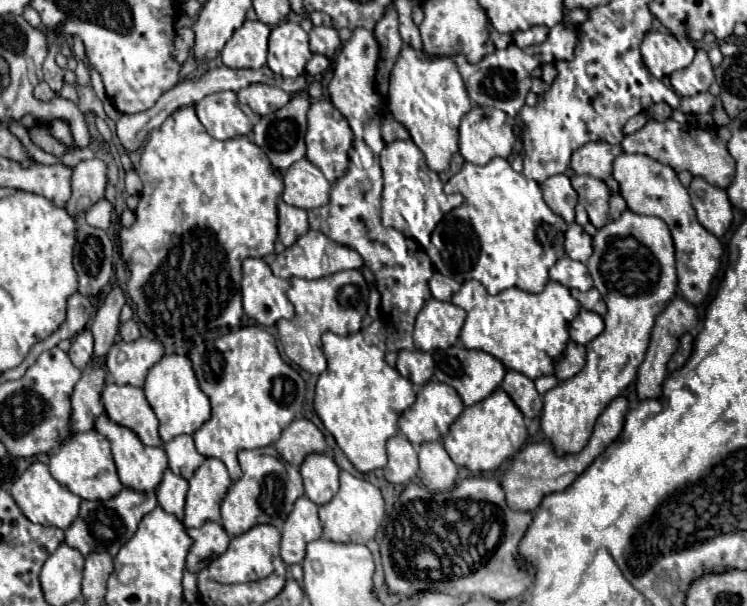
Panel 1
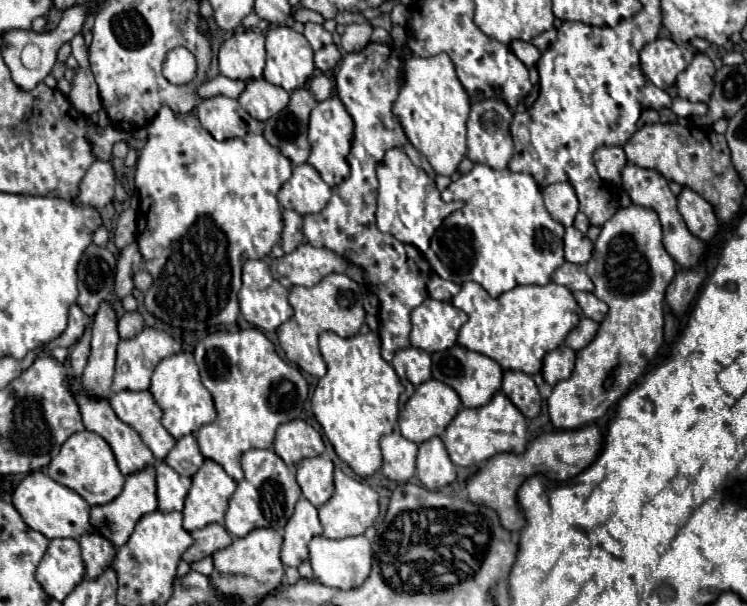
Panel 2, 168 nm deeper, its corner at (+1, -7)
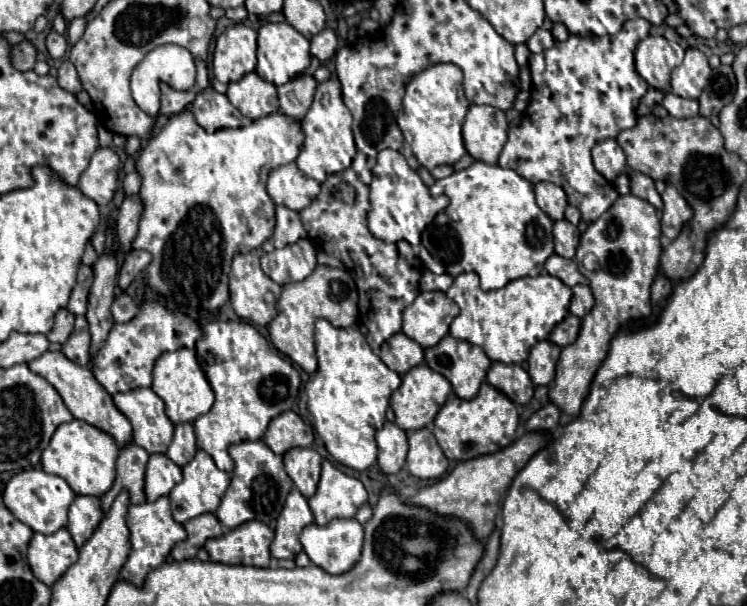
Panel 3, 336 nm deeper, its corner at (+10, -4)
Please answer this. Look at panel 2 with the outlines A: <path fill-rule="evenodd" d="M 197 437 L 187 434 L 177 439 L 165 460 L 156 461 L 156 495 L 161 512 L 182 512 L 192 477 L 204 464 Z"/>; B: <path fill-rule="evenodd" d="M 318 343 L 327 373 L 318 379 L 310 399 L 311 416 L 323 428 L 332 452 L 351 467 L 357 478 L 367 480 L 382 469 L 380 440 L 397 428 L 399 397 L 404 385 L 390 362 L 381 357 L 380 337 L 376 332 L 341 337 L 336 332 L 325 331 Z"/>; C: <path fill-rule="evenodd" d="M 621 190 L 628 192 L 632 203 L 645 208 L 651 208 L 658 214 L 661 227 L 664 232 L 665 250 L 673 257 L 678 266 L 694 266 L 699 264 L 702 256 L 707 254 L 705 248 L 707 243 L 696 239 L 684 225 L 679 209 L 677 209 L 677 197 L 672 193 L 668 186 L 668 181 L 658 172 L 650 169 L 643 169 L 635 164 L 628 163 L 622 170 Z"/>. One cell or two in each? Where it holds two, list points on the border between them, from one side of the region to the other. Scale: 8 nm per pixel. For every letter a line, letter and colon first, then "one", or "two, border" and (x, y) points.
A: two, border (163, 461), (179, 473), (191, 477)
B: one
C: one

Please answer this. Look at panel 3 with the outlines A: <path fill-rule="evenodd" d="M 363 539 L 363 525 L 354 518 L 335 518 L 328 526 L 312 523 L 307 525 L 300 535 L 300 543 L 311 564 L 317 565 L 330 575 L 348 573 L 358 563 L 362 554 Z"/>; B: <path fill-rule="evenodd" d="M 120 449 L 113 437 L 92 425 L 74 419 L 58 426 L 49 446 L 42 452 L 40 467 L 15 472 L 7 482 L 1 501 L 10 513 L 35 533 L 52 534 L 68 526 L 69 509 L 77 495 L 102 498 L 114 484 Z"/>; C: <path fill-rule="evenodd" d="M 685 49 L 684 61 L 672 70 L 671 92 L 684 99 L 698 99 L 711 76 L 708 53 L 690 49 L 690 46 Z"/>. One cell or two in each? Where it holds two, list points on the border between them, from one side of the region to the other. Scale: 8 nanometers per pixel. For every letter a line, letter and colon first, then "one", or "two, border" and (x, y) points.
A: one
B: two, border (40, 468), (50, 474), (57, 474), (76, 495)
C: one

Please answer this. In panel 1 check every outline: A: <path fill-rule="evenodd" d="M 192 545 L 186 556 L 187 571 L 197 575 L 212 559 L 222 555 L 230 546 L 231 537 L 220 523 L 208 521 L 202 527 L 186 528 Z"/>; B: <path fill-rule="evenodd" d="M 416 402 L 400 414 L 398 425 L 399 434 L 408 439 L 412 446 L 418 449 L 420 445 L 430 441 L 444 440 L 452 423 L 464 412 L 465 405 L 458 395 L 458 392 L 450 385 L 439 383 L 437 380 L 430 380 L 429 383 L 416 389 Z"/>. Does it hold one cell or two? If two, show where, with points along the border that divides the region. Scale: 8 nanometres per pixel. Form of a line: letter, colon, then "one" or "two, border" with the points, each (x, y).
A: one
B: one

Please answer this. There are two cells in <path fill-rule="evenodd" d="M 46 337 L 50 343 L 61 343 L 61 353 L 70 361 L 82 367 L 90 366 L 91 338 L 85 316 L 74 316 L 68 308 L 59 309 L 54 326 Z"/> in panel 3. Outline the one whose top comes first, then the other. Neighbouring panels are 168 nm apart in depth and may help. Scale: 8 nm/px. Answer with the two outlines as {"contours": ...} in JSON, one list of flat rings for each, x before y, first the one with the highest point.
{"contours":[[[68,308,59,309,55,316,54,326,46,335,48,342,61,343,67,341,74,331,75,316,68,311]],[[75,316,74,331,67,341,62,344,61,353,66,355,67,359,82,367,90,366,90,345,89,325,85,320,85,316]]]}

